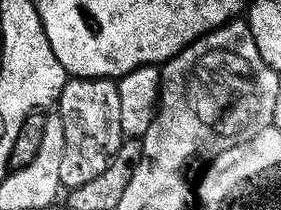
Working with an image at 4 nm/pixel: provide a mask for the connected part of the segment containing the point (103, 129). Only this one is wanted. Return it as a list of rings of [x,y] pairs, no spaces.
[[[73,78],[62,88],[58,99],[58,117],[64,122],[66,148],[60,168],[60,185],[65,191],[82,188],[90,180],[102,176],[124,145],[122,132],[122,107],[118,88],[111,78]]]

